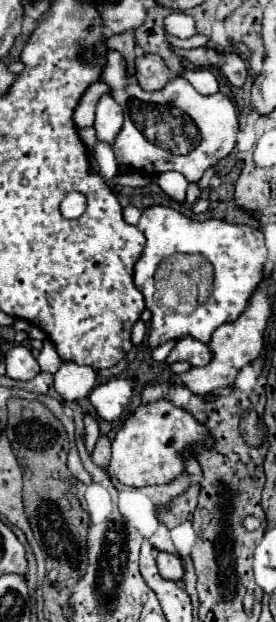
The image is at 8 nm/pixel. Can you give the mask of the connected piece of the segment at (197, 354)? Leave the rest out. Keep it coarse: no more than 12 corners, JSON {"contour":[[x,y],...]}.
{"contour":[[190,335],[176,341],[168,363],[188,361],[204,366],[210,361],[210,349]]}

